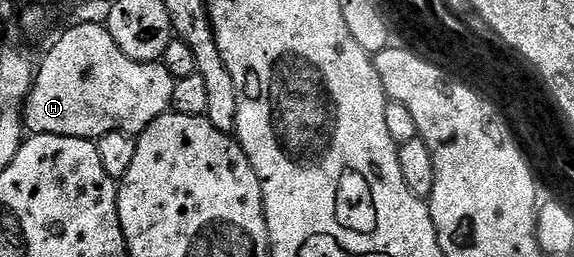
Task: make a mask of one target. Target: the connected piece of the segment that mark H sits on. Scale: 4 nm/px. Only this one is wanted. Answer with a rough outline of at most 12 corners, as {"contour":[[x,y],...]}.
{"contour":[[72,24],[39,63],[32,134],[139,136],[169,113],[163,61]]}

